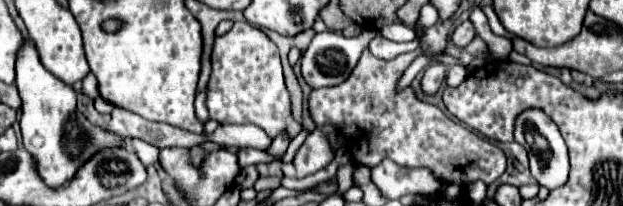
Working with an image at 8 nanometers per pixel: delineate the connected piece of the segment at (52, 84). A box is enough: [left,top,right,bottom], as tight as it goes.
[16,40,124,188]

